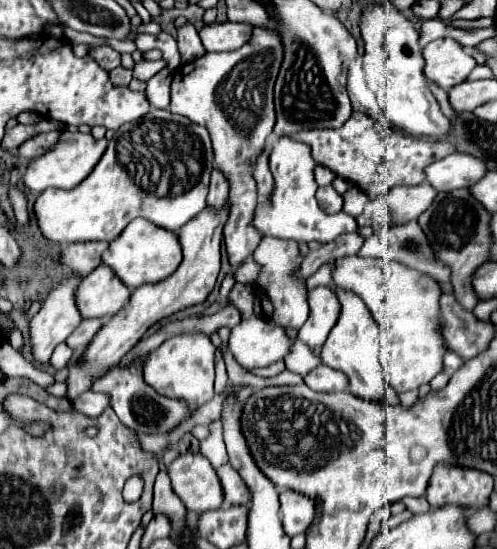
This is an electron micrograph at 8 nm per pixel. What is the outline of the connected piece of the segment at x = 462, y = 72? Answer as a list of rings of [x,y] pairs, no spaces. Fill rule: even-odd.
[[[441,38],[433,40],[423,48],[425,68],[423,74],[429,82],[448,91],[451,87],[465,81],[471,70],[477,66],[475,58],[465,52],[465,48],[451,40]]]

